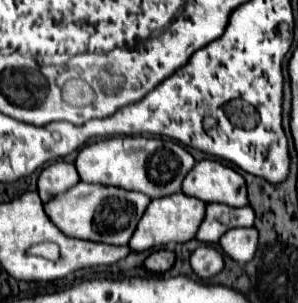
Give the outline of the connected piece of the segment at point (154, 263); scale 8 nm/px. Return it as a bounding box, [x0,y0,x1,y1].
[145,250,175,272]

